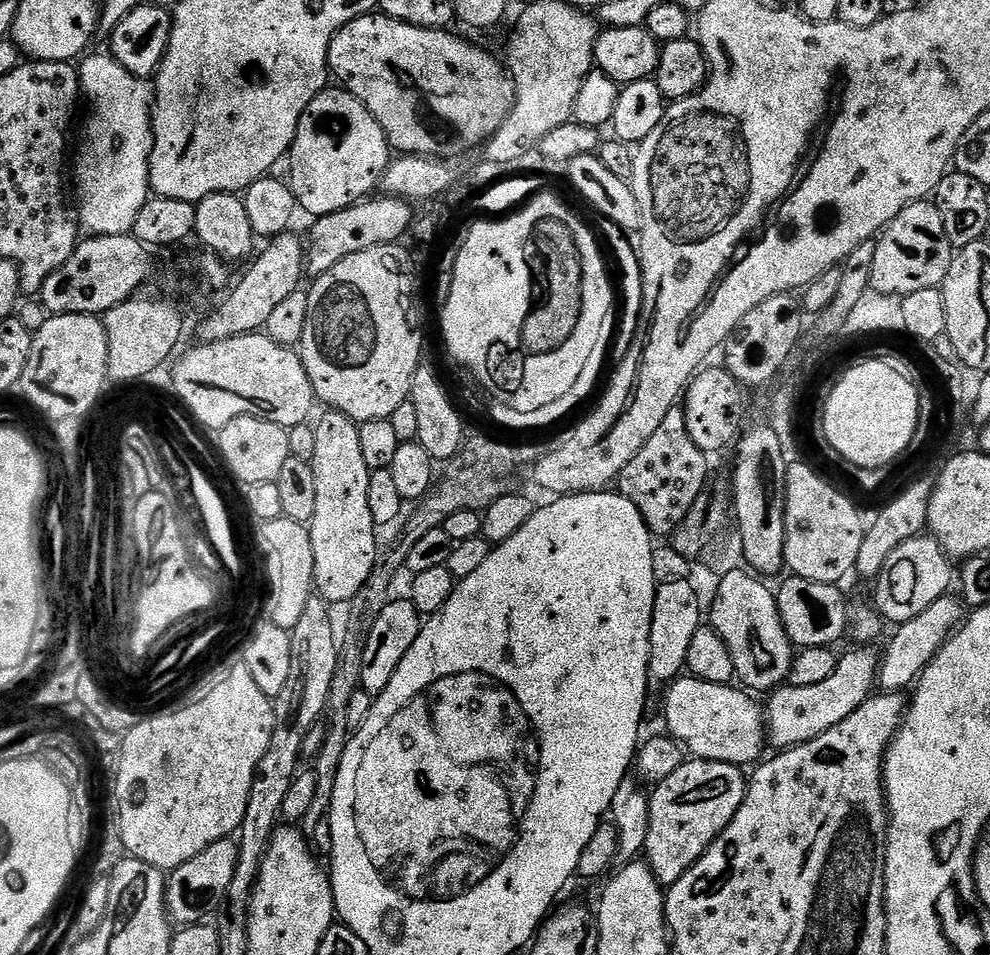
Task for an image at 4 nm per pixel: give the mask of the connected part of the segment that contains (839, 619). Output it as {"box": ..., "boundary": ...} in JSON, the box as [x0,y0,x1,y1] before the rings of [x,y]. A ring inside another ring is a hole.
{"box":[775,575,850,649],"boundary":[[[789,575],[787,579],[781,588],[775,589],[775,594],[782,626],[797,649],[836,646],[843,636],[849,635],[850,607],[837,585],[810,582],[794,575]]]}

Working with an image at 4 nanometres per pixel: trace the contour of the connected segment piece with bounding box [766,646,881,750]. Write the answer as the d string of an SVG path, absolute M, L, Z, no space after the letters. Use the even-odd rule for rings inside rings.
M858 646L854 652L848 652L845 656L841 655L836 662L834 674L830 674L830 678L825 678L822 682L816 683L814 686L781 686L767 697L766 703L766 736L776 750L787 750L789 748L797 748L799 744L810 742L814 738L818 738L826 730L830 730L834 726L838 726L838 722L846 722L846 718L850 718L850 714L854 714L854 710L858 710L858 706L862 706L867 702L868 697L873 695L878 688L878 677L880 675L880 658L881 653L875 652L875 647Z

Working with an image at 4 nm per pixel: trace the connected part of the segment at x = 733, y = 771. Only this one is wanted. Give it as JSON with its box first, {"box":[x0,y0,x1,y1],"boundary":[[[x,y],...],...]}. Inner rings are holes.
{"box":[642,758,748,886],"boundary":[[[692,758],[678,770],[674,770],[674,774],[666,778],[666,782],[657,784],[651,789],[648,801],[650,826],[642,856],[661,886],[670,886],[678,882],[682,874],[686,874],[686,870],[690,870],[694,862],[698,862],[698,858],[704,856],[706,849],[724,833],[726,826],[734,818],[734,814],[738,814],[744,795],[748,793],[748,780],[740,772],[743,771],[734,764]]]}

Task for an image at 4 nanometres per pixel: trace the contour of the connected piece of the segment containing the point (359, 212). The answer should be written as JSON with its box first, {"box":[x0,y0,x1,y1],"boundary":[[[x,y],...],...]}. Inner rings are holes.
{"box":[306,194,414,278],"boundary":[[[380,194],[375,198],[365,198],[359,204],[351,204],[349,208],[343,208],[334,214],[315,217],[311,221],[312,229],[308,232],[308,240],[306,236],[307,275],[315,278],[326,274],[326,270],[338,266],[342,258],[358,250],[397,243],[407,233],[413,215],[414,208],[409,201],[401,200],[398,196]]]}

